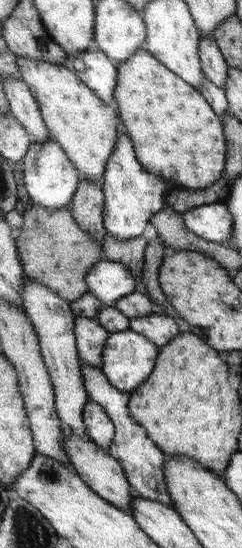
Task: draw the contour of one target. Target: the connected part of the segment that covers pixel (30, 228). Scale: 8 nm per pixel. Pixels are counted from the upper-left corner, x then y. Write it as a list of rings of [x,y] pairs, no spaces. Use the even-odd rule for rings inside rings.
[[[33,203],[29,210],[23,212],[23,219],[24,224],[21,226],[21,232],[16,239],[27,278],[35,281],[39,280],[60,296],[63,296],[63,299],[69,300],[70,303],[82,298],[90,291],[86,280],[87,274],[105,258],[102,243],[81,227],[69,207],[53,211],[41,204]]]

